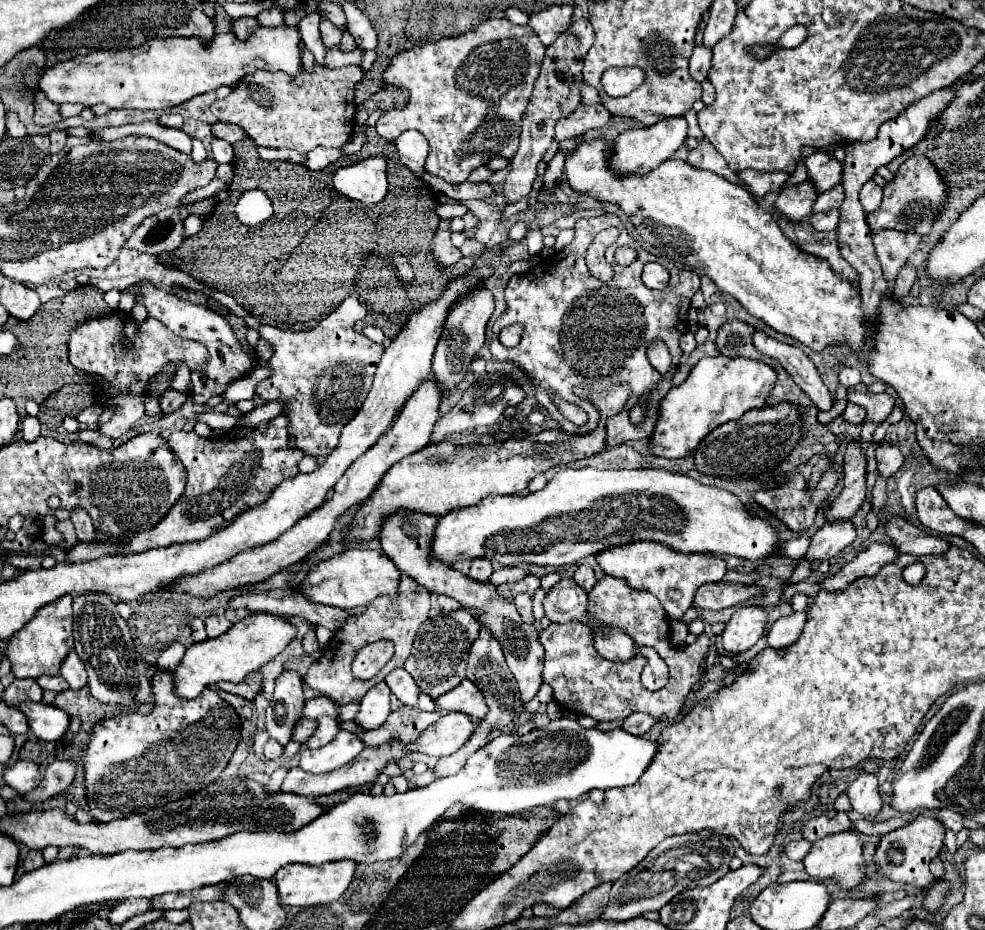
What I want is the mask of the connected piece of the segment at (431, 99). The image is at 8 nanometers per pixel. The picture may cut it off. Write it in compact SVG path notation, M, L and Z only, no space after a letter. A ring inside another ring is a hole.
M506 18L484 20L476 30L456 38L444 38L434 44L400 50L390 58L382 80L386 86L406 90L410 98L404 108L392 108L384 112L376 122L376 132L386 140L394 140L410 128L422 132L430 144L426 172L452 184L464 182L474 168L484 166L490 158L512 158L516 154L520 140L520 116L524 114L532 94L544 50L546 46L540 44L538 36L528 26L516 26Z

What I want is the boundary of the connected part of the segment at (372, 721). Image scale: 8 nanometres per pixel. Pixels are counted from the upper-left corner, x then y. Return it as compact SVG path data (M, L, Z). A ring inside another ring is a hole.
M378 682L372 686L360 702L360 712L356 714L356 722L368 730L378 728L390 714L390 688L386 682Z

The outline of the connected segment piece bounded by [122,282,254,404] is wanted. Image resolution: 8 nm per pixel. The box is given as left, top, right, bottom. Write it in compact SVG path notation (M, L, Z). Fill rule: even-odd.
M140 282L140 284L132 284L128 288L124 288L122 292L128 292L134 302L144 302L146 310L148 310L148 316L160 320L172 334L180 336L180 338L188 338L188 340L196 340L200 344L204 344L208 348L208 362L206 362L206 368L198 368L198 370L192 370L192 394L190 394L190 400L194 404L206 404L210 396L218 396L226 390L228 384L232 384L234 380L250 374L254 370L254 360L242 350L238 338L234 336L230 324L226 322L224 316L204 308L204 306L198 306L198 304L192 304L192 302L186 302L186 300L180 300L176 298L174 294L168 294L164 290L158 290L154 284L150 282Z

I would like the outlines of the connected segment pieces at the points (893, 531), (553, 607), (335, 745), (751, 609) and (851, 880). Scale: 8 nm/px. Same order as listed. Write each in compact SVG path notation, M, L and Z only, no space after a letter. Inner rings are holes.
M890 518L886 526L892 538L892 544L900 552L908 552L916 556L942 556L952 546L948 540L940 536L930 536L918 526L912 526L902 518Z
M562 578L544 596L546 616L552 622L560 622L560 624L572 620L588 622L590 618L586 616L586 606L588 606L586 592L570 578Z
M342 730L330 744L318 750L304 750L300 754L300 768L308 774L328 774L362 752L364 744L348 730Z
M746 606L734 612L722 632L722 646L728 652L744 652L752 648L768 626L768 612L760 606Z
M856 830L828 834L816 840L806 854L804 870L812 878L838 880L844 888L854 888L864 878L866 860Z

